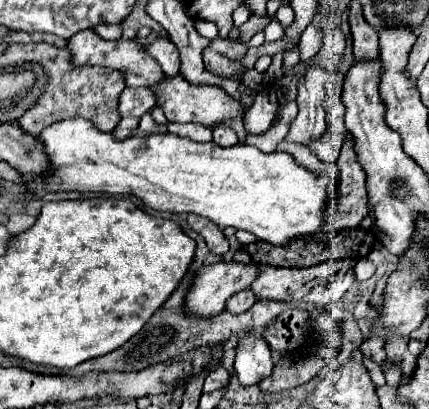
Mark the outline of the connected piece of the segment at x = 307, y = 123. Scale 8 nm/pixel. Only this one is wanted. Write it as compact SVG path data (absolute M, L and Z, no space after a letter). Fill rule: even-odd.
M311 70L299 82L299 96L297 106L299 114L289 124L289 132L285 136L287 142L297 142L307 146L309 140L321 138L325 132L325 82L329 74L327 70Z

